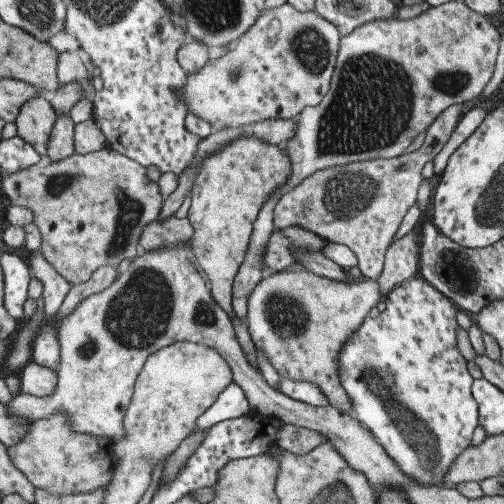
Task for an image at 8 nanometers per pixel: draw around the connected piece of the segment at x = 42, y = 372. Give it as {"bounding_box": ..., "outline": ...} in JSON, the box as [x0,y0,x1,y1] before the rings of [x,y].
{"bounding_box":[20,362,57,397],"outline":[[[28,362],[22,370],[20,392],[35,397],[49,397],[57,387],[57,373],[51,368]]]}

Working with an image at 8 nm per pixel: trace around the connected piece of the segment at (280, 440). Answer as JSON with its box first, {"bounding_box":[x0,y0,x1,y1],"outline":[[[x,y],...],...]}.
{"bounding_box":[275,423,326,455],"outline":[[[281,423],[275,434],[275,444],[286,452],[294,453],[295,455],[305,455],[312,452],[324,440],[326,438],[316,431]]]}

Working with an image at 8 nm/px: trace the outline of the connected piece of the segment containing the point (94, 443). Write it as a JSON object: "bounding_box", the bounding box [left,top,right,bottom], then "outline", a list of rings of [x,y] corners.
{"bounding_box":[7,412,113,495],"outline":[[[62,412],[33,420],[22,440],[7,449],[14,466],[36,489],[45,490],[48,494],[87,495],[104,489],[113,474],[112,442],[109,438],[75,431]]]}

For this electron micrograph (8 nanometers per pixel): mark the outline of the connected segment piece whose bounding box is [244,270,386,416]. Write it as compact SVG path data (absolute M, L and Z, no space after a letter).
M278 271L267 278L261 278L260 282L254 287L254 290L250 293L247 300L247 316L244 320L247 322L248 332L250 333L253 345L256 349L259 349L268 359L268 362L279 372L282 379L292 379L293 381L308 381L314 386L319 387L319 389L325 394L330 405L342 412L348 413L351 416L352 401L342 386L339 377L339 354L343 349L343 346L348 342L348 339L358 330L358 327L364 322L364 319L368 317L368 312L371 308L374 308L381 298L386 298L386 295L382 295L380 292L379 283L373 281L372 279L362 278L360 280L349 280L335 281L326 277L318 276L310 271L300 271L300 272L288 272L288 271Z

